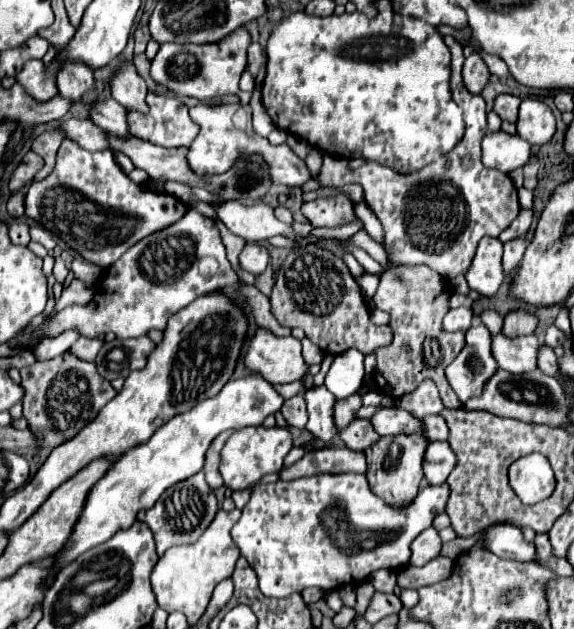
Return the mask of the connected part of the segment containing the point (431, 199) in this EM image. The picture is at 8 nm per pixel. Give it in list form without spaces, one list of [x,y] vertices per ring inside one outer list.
[[[445,36],[445,44],[451,50],[453,100],[465,114],[463,140],[449,154],[427,164],[427,168],[409,174],[399,174],[377,162],[367,162],[365,166],[351,170],[345,158],[325,154],[319,182],[321,186],[361,184],[365,202],[383,224],[385,252],[391,264],[427,264],[451,280],[469,270],[477,242],[483,236],[499,236],[519,214],[521,206],[511,178],[499,170],[485,168],[481,162],[479,148],[487,130],[485,100],[467,92],[463,84],[463,46],[453,36]]]

